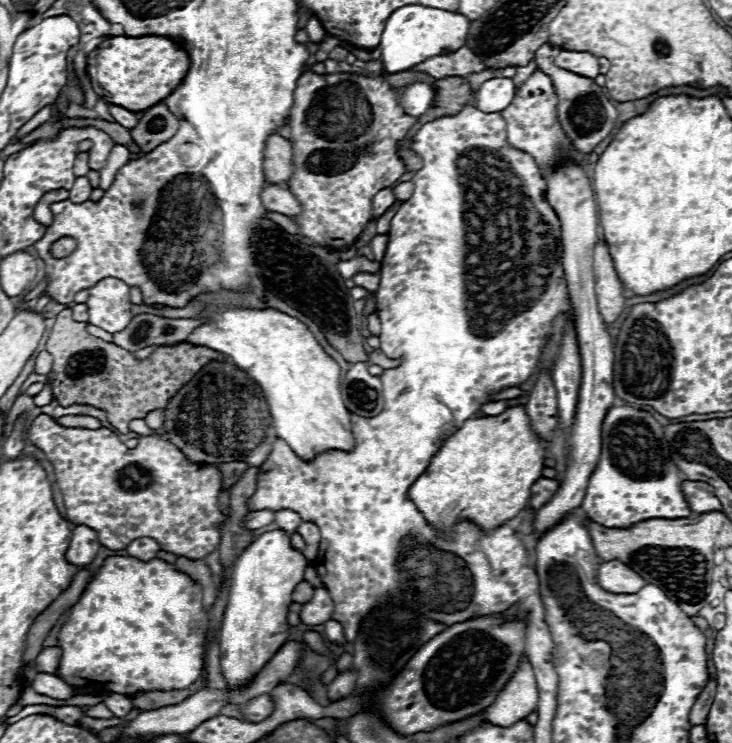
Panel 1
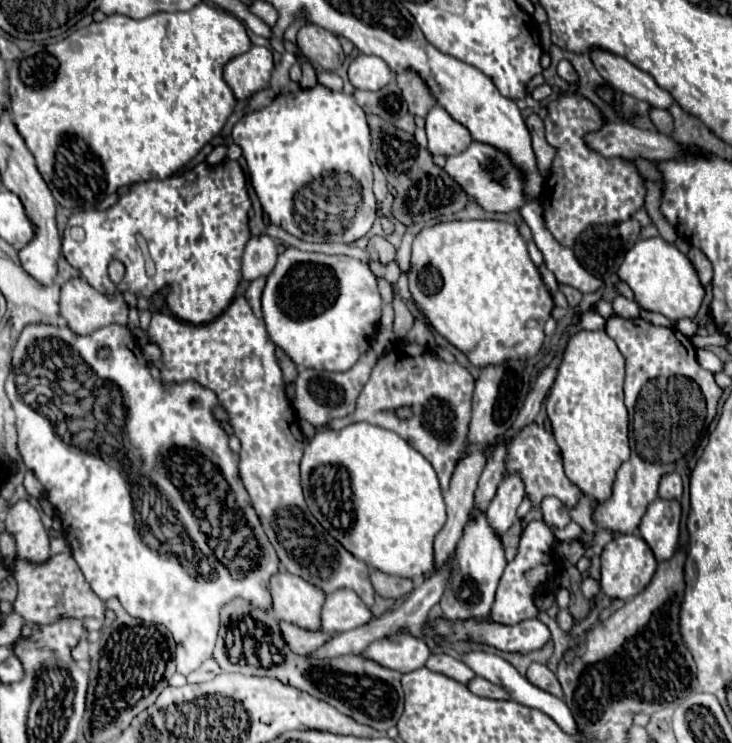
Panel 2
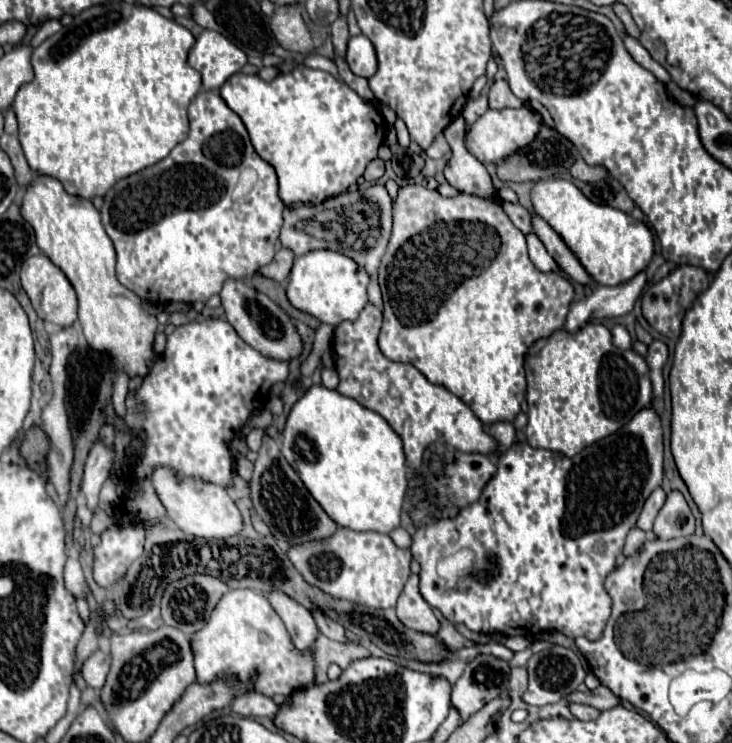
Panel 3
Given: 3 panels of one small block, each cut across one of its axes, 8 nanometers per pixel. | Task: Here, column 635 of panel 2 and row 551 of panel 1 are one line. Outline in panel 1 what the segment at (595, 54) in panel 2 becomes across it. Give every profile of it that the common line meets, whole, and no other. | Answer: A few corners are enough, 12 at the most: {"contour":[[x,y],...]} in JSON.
{"contour":[[76,526],[66,560],[86,566],[94,560],[100,542],[88,526]]}

